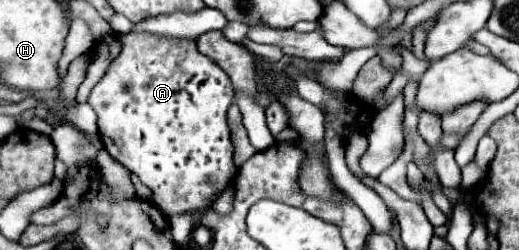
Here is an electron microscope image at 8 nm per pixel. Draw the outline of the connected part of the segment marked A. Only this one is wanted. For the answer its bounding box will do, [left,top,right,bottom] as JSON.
[89,34,235,216]

